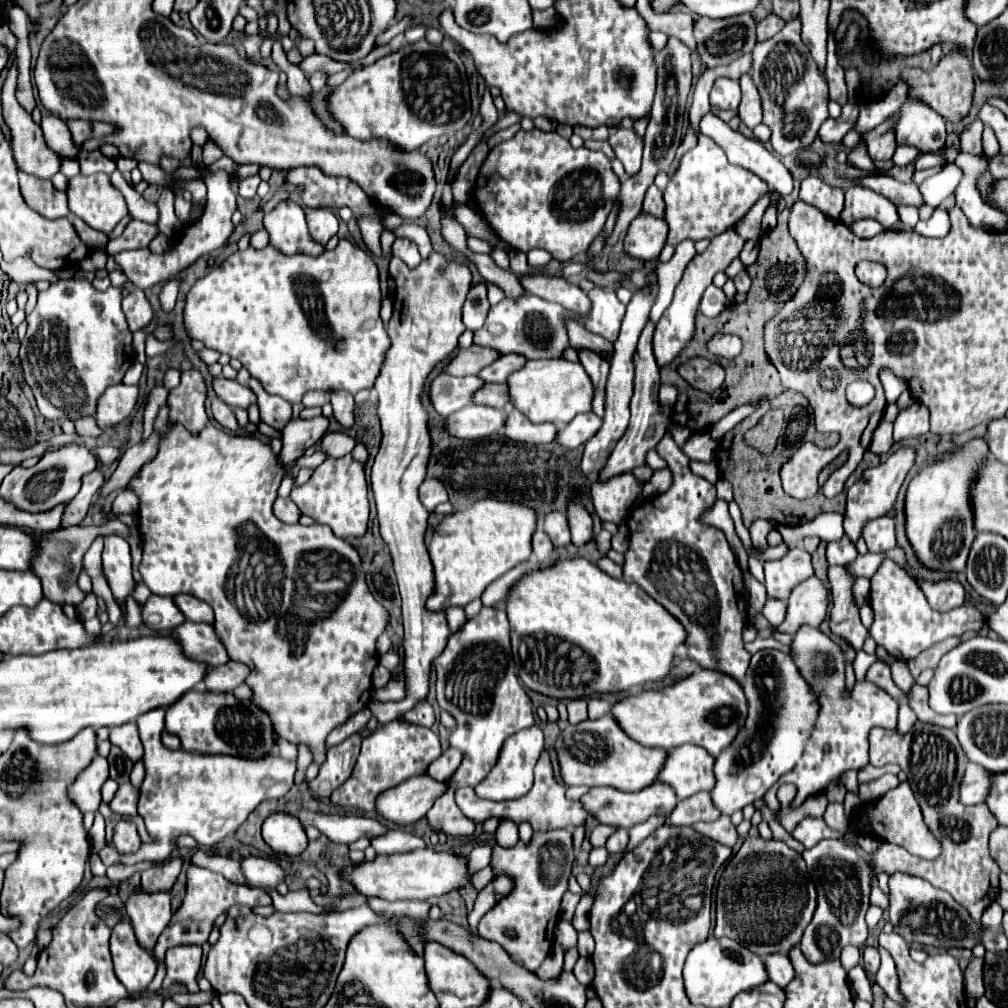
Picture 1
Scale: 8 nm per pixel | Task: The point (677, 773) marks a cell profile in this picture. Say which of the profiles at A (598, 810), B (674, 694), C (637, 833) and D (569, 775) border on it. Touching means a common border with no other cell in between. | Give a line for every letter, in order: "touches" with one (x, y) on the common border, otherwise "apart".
A: touches (671, 787)
B: touches (695, 744)
C: apart
D: touches (663, 766)

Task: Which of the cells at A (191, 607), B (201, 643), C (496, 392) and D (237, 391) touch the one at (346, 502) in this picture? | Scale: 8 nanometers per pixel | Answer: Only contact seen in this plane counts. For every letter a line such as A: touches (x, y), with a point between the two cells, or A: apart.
A: apart
B: apart
C: apart
D: apart

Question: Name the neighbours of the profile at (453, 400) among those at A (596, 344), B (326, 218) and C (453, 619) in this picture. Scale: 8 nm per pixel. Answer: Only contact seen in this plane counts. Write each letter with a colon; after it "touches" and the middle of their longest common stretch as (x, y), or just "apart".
A: apart
B: apart
C: apart

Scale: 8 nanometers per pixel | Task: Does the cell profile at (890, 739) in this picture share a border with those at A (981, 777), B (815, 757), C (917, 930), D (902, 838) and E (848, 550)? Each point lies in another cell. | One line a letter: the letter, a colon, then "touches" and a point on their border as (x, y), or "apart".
A: touches (966, 804)
B: touches (868, 735)
C: touches (939, 888)
D: touches (926, 824)
E: apart

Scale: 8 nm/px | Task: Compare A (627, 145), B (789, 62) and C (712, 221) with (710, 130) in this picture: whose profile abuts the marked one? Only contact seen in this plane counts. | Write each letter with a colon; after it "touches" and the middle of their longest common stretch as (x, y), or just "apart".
A: apart
B: touches (773, 151)
C: touches (735, 164)

